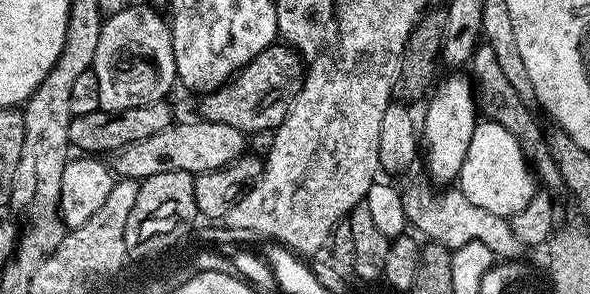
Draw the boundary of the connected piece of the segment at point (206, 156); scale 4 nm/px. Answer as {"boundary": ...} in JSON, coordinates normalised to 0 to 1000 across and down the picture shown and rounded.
{"boundary":[[[339,401],[336,415],[337,418],[298,415],[292,429],[273,439],[273,452],[259,452],[239,480],[222,486],[217,500],[210,500],[207,514],[193,531],[193,592],[210,609],[227,609],[231,616],[241,616],[259,602],[266,588],[280,588],[281,582],[319,582],[324,595],[334,599],[349,582],[375,575],[385,565],[385,558],[402,548],[414,527],[414,449],[395,439],[395,425],[381,425],[380,418],[354,412],[347,401]]]}

